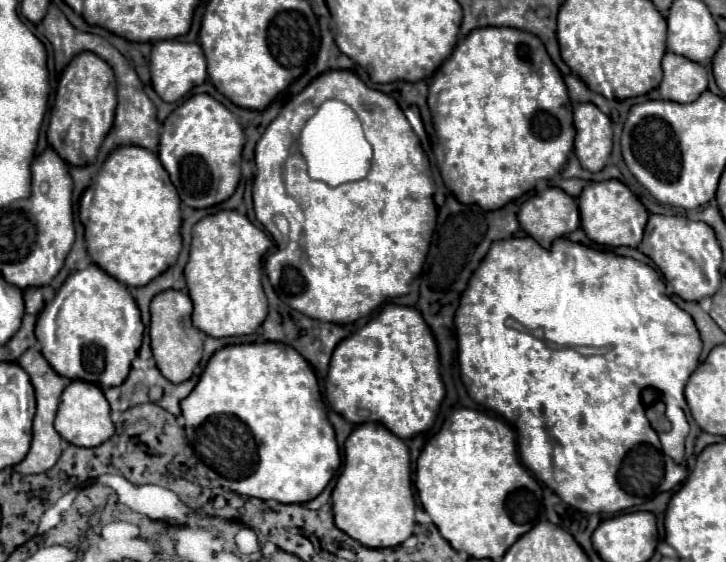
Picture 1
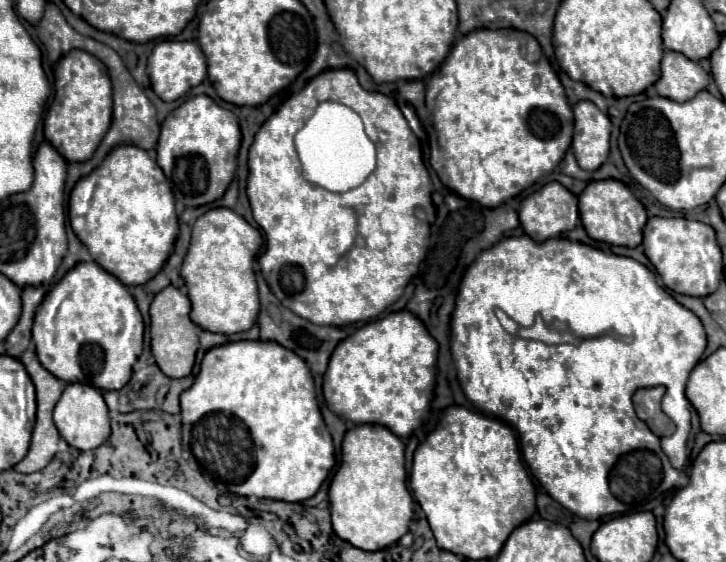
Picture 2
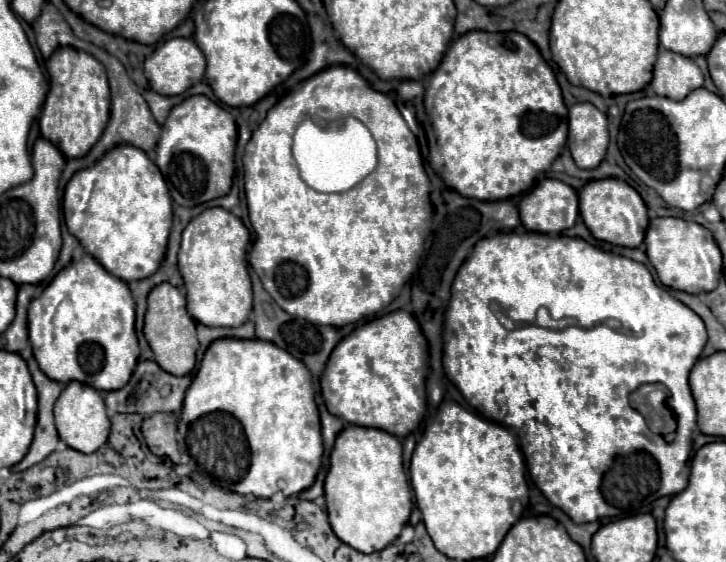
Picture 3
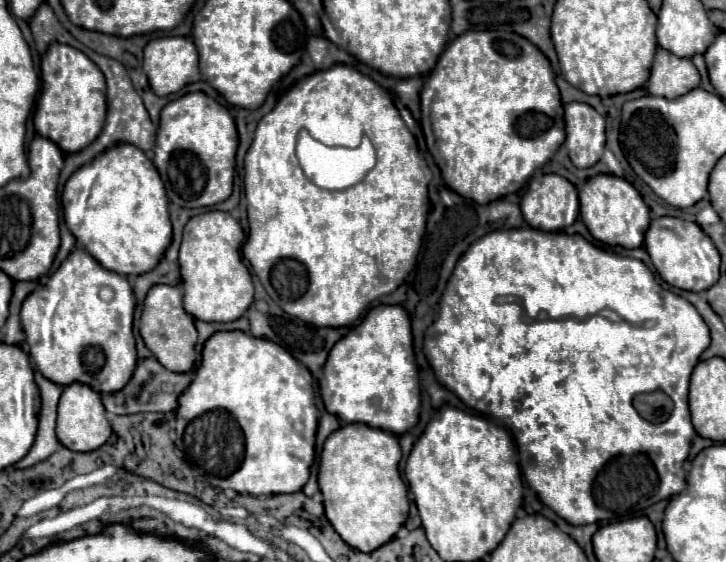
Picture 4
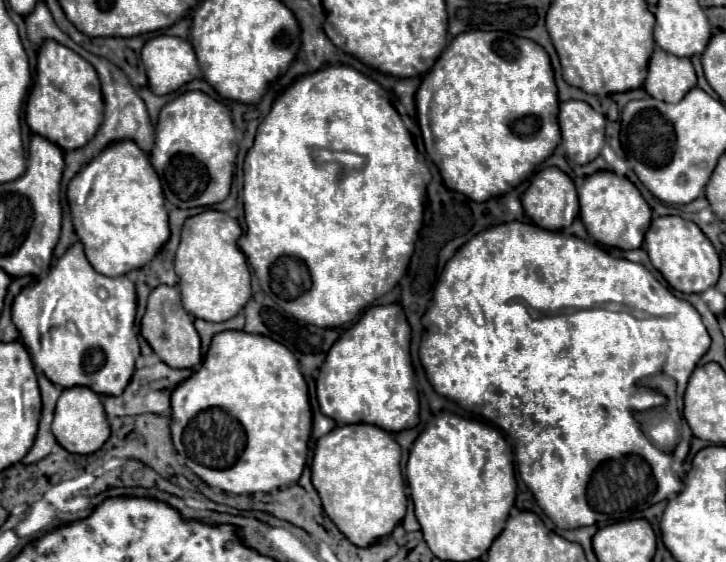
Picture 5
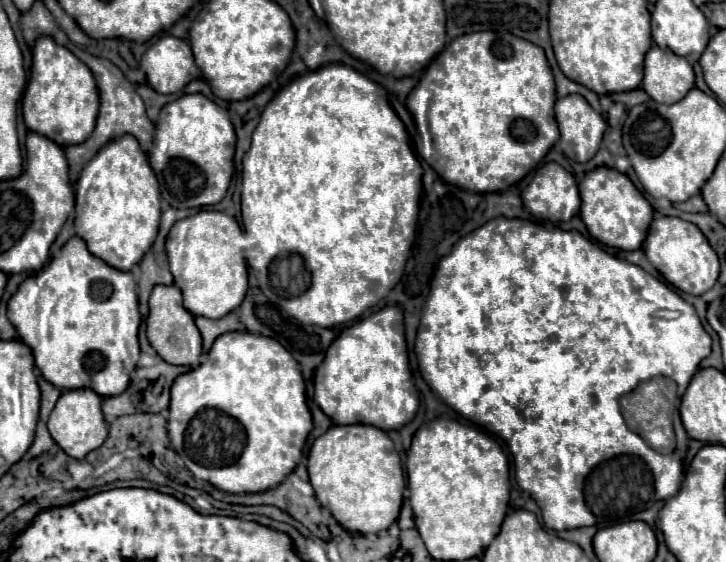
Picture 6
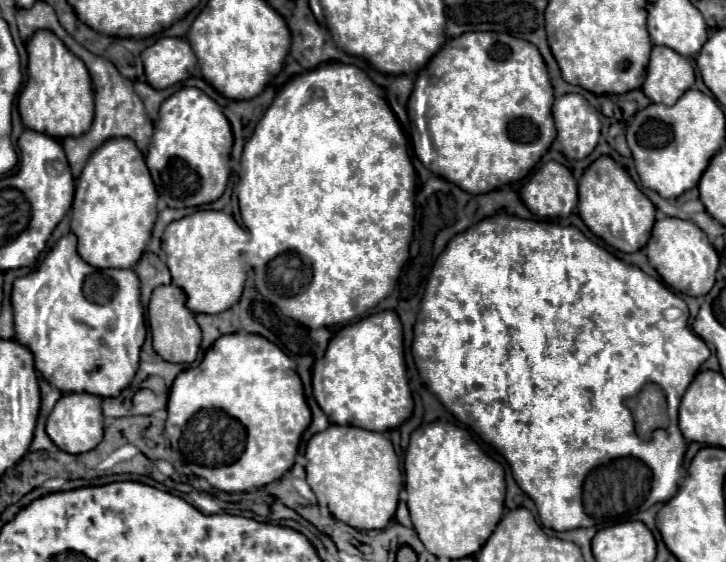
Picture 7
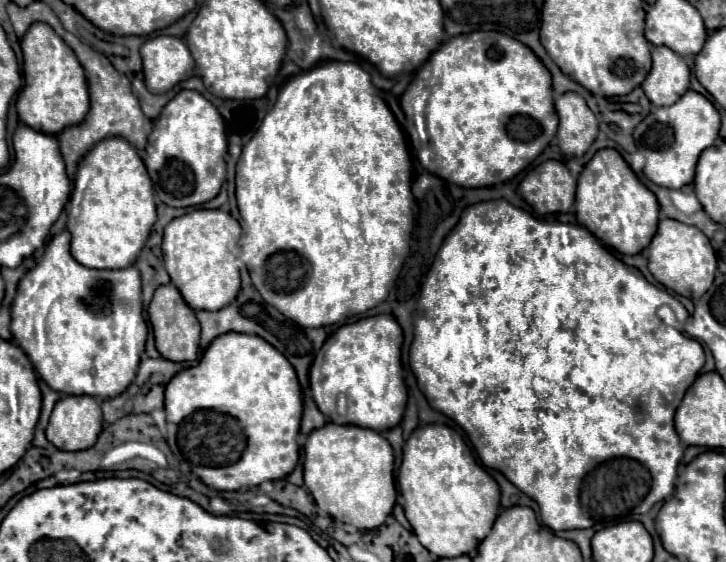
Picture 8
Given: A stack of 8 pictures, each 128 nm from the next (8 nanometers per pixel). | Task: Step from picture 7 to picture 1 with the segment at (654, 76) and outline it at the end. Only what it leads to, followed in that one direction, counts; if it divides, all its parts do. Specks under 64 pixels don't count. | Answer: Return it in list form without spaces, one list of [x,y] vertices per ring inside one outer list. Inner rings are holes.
[[[666,52],[662,58],[664,78],[658,86],[660,96],[672,102],[694,102],[708,88],[706,68],[684,56]]]

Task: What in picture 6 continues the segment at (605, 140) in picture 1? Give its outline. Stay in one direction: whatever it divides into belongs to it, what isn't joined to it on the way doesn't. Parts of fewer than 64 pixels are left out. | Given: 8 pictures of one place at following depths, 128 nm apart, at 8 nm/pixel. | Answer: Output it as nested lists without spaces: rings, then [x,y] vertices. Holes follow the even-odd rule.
[[[570,94],[556,102],[556,122],[560,128],[560,148],[568,160],[588,162],[600,148],[606,122],[580,96]]]

